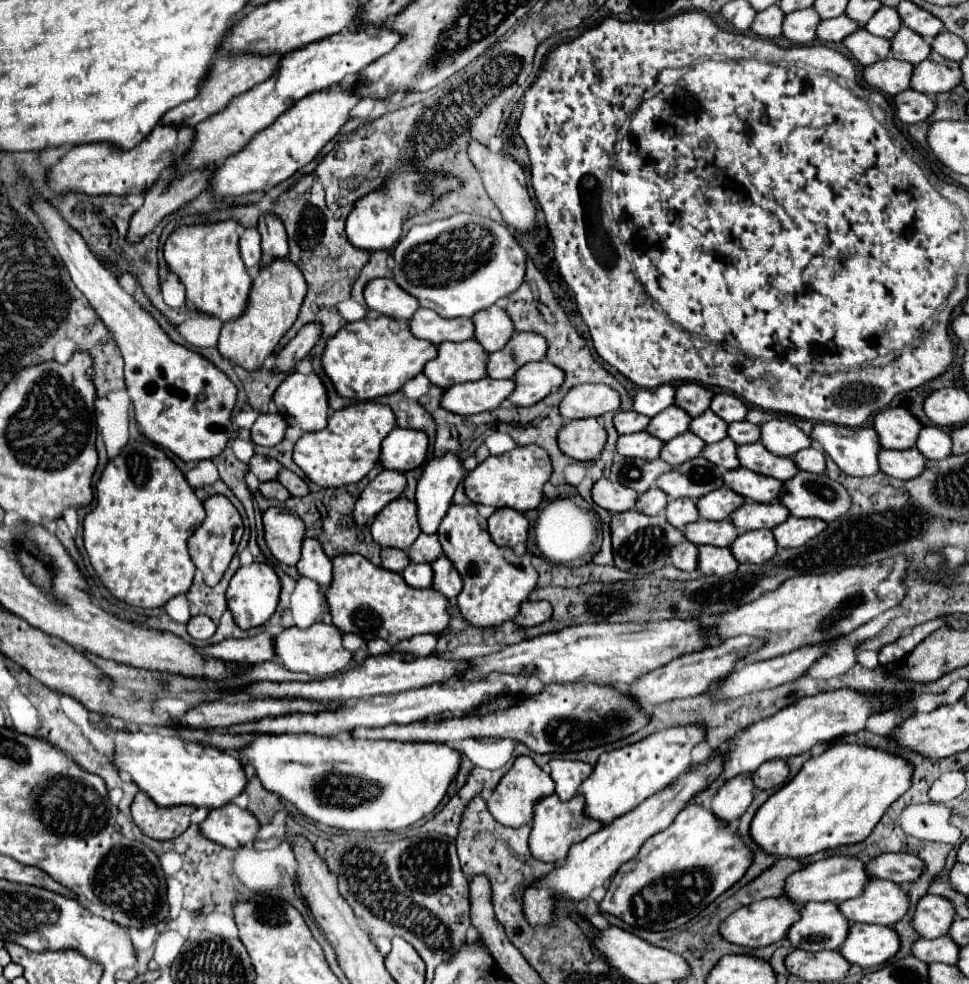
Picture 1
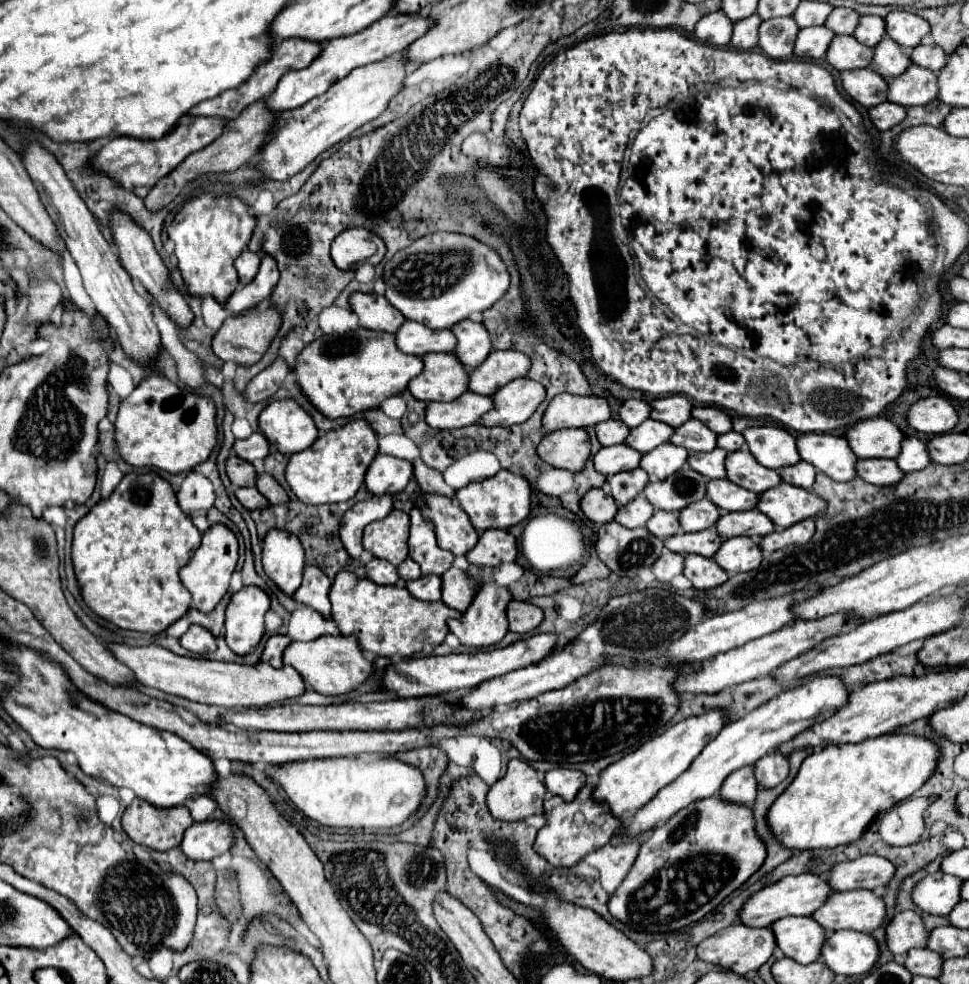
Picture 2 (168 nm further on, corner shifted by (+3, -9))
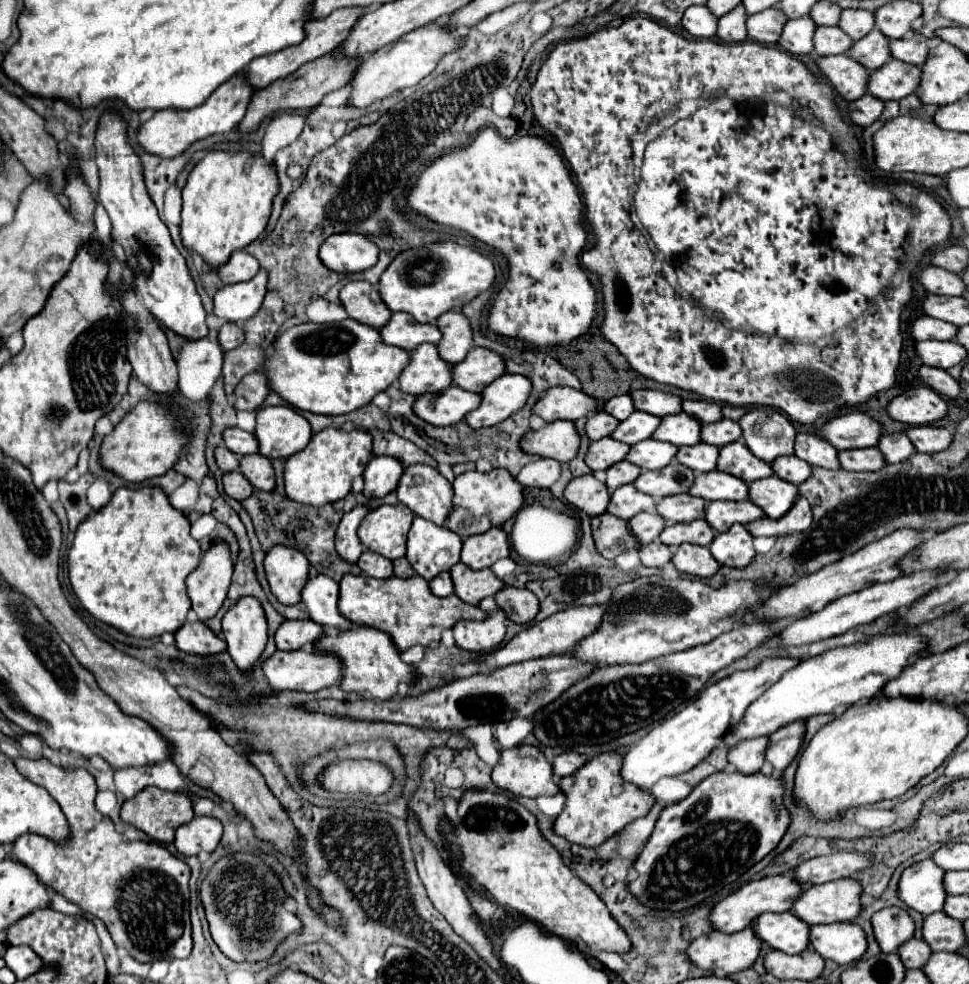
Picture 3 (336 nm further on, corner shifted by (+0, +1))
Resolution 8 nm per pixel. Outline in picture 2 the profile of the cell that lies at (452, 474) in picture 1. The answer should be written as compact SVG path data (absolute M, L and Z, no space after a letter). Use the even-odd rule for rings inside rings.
M415 507L411 509L411 535L409 535L409 557L419 563L423 575L443 575L455 555L439 549L435 541L435 533L431 525L421 517L421 511Z

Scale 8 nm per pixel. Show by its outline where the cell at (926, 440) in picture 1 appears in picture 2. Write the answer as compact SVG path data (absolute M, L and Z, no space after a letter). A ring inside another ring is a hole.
M907 437L901 441L901 453L895 457L895 461L903 473L925 469L931 463L925 451L925 443L917 437Z

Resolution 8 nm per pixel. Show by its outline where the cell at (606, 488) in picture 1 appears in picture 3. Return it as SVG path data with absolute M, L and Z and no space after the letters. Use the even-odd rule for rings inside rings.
M594 475L572 479L564 491L564 497L568 503L586 511L590 517L606 513L606 507L610 503L610 491L606 483L598 481Z

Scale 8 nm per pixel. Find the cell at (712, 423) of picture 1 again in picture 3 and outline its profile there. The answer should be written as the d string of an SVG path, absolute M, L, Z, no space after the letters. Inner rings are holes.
M678 413L664 417L660 427L654 431L654 437L682 447L682 445L700 443L700 431L702 431L702 423L698 419L694 419L688 413Z

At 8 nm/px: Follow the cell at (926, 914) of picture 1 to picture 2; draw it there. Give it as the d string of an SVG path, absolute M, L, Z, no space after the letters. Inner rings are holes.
M915 911L897 913L885 927L887 949L893 955L905 955L913 947L925 947L927 935L921 917Z

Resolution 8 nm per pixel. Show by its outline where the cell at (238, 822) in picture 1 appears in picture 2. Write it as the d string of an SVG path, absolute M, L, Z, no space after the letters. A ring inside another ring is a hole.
M203 821L193 823L181 841L181 851L193 861L211 861L223 855L233 845L233 831L227 821Z

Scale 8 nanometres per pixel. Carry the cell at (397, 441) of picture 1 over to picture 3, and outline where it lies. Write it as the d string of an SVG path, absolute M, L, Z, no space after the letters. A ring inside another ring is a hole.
M372 457L364 471L364 489L366 497L384 497L396 489L400 477L404 473L404 465L396 457Z

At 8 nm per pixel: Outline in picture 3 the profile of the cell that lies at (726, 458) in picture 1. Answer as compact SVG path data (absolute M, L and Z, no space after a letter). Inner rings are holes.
M698 443L692 447L680 447L676 453L676 459L686 465L692 467L692 471L698 473L708 473L716 469L716 461L718 461L718 451L716 447L708 445L708 443Z

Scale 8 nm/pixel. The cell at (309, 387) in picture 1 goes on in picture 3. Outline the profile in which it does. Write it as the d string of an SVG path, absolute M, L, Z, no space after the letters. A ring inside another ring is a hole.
M276 405L258 409L254 435L260 443L260 455L286 459L308 445L312 427L292 407Z

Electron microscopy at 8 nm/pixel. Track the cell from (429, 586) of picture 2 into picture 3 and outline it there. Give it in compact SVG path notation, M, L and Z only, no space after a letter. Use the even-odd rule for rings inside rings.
M444 571L444 573L436 575L436 577L430 581L430 591L432 591L434 595L438 595L438 597L446 597L446 595L450 595L450 593L454 591L454 587L452 587L452 579L450 579L450 573Z

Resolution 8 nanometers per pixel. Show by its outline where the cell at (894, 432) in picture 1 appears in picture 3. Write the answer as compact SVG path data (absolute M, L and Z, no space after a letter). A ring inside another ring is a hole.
M852 411L834 417L816 433L834 443L834 447L838 447L840 451L844 451L844 449L876 447L882 437L882 425L862 411Z

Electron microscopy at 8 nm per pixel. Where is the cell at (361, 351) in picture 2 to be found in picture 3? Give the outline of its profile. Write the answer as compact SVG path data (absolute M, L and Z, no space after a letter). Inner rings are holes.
M344 319L340 323L302 323L284 331L274 343L276 357L264 363L270 387L302 411L344 415L364 407L380 391L398 381L410 363L408 351L382 341L380 329Z

